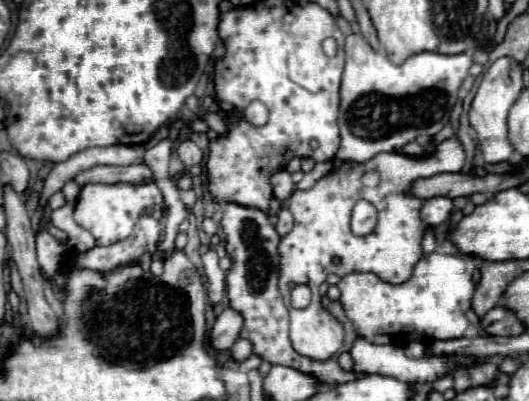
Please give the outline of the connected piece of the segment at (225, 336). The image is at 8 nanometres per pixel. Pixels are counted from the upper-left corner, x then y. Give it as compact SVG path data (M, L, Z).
M226 307L214 327L212 327L212 345L218 349L218 351L226 351L232 347L232 343L238 339L240 331L242 331L242 325L244 325L244 319L242 315L232 309L232 307Z

